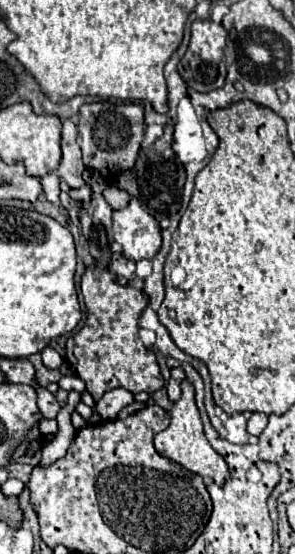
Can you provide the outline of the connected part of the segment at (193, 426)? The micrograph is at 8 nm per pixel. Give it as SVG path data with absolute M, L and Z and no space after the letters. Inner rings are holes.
M182 380L182 398L174 402L174 408L170 412L170 426L154 436L154 448L158 450L158 454L178 462L186 470L196 472L204 478L212 478L214 482L222 484L230 474L226 460L218 452L214 452L214 448L206 440L206 434L202 430L202 420L194 402L194 386L190 380Z

